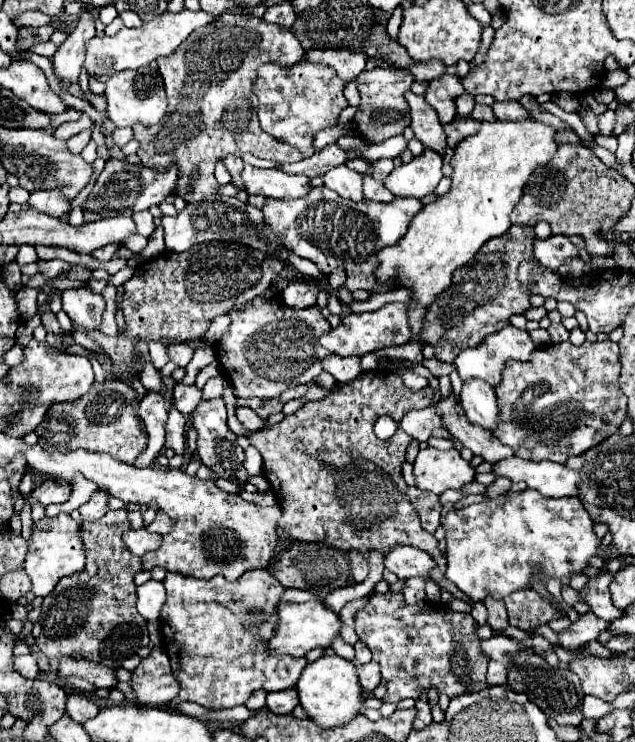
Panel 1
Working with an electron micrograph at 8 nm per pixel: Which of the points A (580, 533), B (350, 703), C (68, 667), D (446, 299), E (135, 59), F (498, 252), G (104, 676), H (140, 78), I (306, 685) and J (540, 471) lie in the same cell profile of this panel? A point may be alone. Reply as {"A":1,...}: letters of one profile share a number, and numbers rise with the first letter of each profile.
{"A":1,"B":2,"C":3,"D":4,"E":5,"F":4,"G":3,"H":6,"I":2,"J":7}

